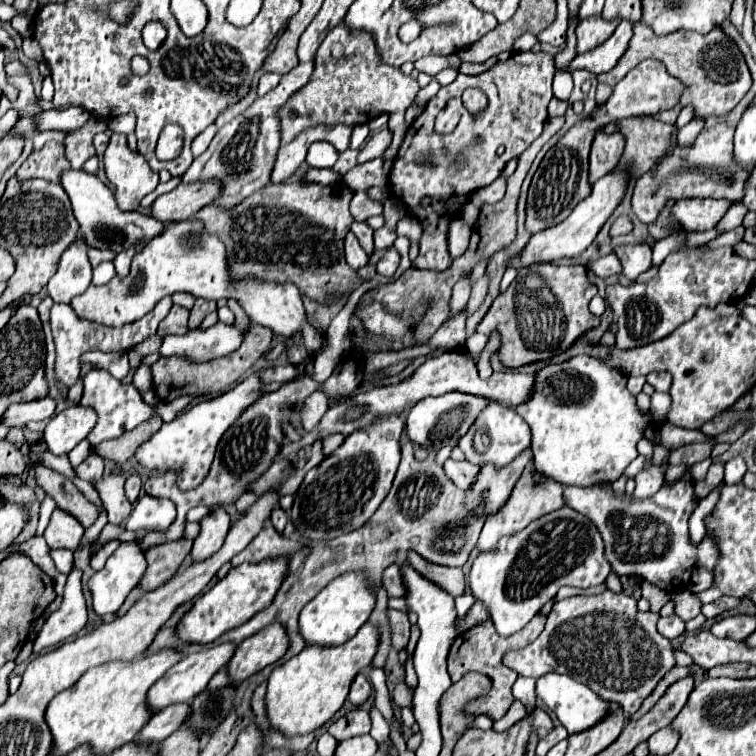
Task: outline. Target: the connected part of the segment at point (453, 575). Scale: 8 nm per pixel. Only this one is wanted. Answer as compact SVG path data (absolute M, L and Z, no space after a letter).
M408 554L408 562L412 566L416 566L416 570L420 574L424 574L428 580L436 582L438 586L442 586L446 592L450 592L452 596L458 596L464 592L466 580L464 580L464 572L462 568L452 568L452 566L436 566L432 562L424 562L424 558L420 558L418 554Z

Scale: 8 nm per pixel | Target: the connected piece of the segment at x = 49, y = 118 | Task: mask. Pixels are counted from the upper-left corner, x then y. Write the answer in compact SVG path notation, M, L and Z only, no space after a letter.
M66 108L66 110L42 110L36 114L38 118L38 126L44 130L78 130L80 126L84 126L90 118L90 112L86 112L84 108Z

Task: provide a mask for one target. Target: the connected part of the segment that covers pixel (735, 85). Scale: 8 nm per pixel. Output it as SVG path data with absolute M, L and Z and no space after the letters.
M634 24L634 36L630 40L628 50L620 56L618 64L610 72L598 74L596 80L614 88L618 80L626 76L628 70L632 70L636 64L640 64L640 60L646 58L662 60L672 76L684 80L686 90L684 90L684 98L680 98L680 104L692 104L694 118L706 120L710 116L728 114L752 86L752 78L744 62L744 56L720 28L714 28L706 36L696 32L684 32L684 30L668 36L656 36L648 26L642 24Z

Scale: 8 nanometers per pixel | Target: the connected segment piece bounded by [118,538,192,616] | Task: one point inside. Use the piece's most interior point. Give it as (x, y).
(163, 561)

